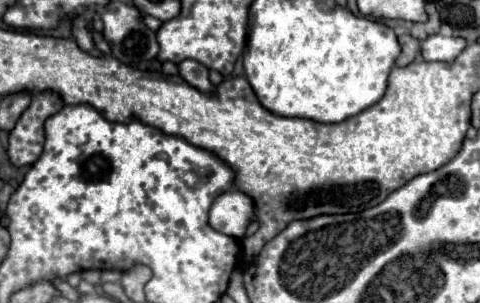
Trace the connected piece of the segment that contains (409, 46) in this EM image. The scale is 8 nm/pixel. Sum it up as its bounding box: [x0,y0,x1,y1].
[397,34,419,66]

